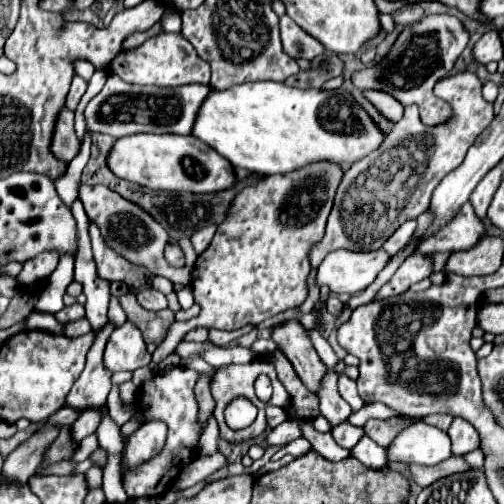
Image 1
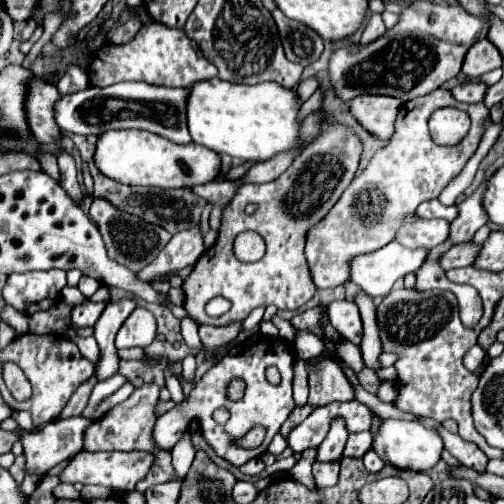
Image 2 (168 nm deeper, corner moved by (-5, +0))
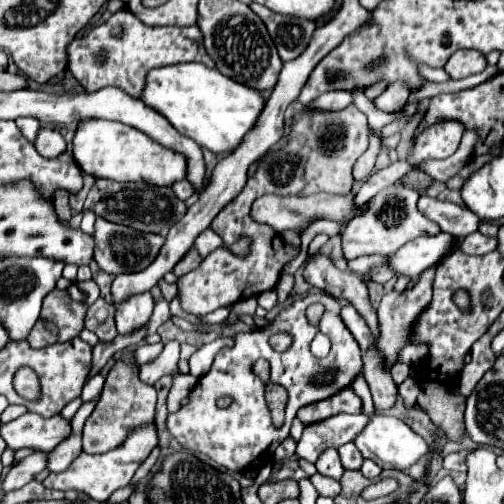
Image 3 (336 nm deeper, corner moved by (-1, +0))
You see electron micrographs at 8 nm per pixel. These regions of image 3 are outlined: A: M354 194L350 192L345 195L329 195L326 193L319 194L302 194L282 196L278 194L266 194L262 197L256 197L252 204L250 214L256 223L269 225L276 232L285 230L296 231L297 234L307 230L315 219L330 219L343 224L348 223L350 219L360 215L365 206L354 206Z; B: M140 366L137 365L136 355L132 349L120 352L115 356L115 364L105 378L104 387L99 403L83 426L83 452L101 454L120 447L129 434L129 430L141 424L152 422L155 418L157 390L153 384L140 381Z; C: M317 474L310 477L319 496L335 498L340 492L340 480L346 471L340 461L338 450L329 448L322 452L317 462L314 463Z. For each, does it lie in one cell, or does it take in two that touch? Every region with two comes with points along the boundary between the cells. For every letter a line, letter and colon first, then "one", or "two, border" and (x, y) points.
A: one
B: one
C: two, border (317, 472), (328, 476), (339, 481)

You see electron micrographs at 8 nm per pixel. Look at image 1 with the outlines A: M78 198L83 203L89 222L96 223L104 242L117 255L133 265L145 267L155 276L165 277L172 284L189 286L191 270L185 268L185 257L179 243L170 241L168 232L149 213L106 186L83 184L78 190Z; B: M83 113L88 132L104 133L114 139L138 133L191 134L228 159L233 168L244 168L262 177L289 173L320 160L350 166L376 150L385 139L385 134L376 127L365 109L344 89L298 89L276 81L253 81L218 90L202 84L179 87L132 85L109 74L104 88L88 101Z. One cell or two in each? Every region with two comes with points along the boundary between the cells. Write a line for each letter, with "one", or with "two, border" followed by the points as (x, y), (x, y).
A: two, border (169, 240), (165, 245), (163, 257), (172, 266), (184, 268)
B: two, border (211, 88), (196, 109), (191, 133)

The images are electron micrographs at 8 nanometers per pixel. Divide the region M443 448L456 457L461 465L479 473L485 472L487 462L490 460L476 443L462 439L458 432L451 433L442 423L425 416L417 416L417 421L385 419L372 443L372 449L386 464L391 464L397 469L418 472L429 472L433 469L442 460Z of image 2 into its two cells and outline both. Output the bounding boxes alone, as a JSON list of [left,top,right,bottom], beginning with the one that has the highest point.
[[416,416,490,473],[372,419,444,472]]

